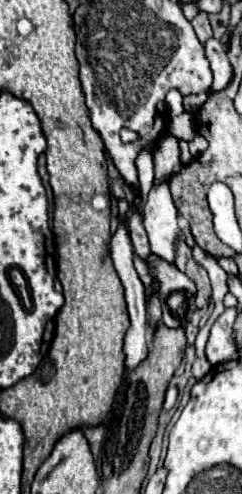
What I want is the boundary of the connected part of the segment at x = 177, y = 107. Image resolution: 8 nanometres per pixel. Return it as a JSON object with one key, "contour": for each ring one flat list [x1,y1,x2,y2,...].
{"contour":[[173,88,173,90,167,94,165,104,167,104,167,110,169,110,171,116,179,116,179,114,183,112,183,96,181,96,181,92]]}

